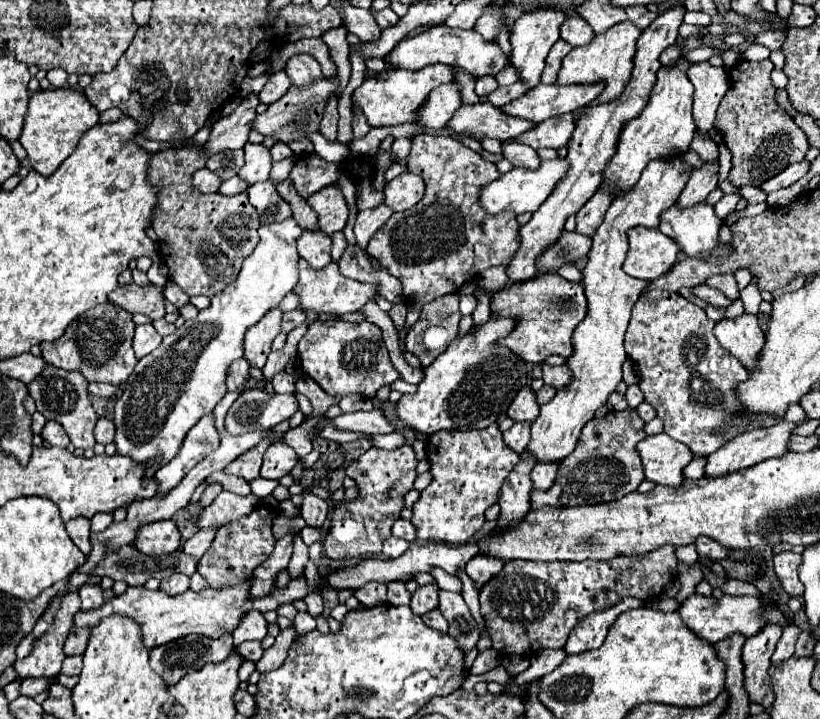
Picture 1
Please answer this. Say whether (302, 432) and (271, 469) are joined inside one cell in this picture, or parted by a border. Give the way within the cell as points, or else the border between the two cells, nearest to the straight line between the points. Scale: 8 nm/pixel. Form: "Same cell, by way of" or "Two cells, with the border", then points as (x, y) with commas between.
Two cells, with the border (281, 438), (286, 445), (294, 449), (299, 458)

